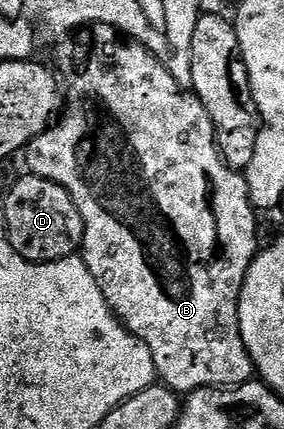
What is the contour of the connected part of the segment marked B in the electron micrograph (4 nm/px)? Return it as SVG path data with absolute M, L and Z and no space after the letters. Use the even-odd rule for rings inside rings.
M108 24L84 26L72 36L75 36L72 40L63 40L56 46L55 64L53 63L54 71L66 85L65 114L60 115L50 128L46 128L27 145L26 171L32 176L57 182L65 190L69 190L73 202L77 202L77 210L81 210L83 219L81 258L89 274L93 274L97 286L101 286L101 294L105 294L115 315L136 338L149 346L149 354L153 354L155 363L155 375L162 383L180 394L190 394L199 388L234 388L248 383L256 375L256 371L255 363L251 361L249 350L241 338L239 295L245 274L260 251L261 243L259 244L259 224L255 221L257 209L251 205L246 175L230 168L223 160L209 110L205 110L194 91L182 88L175 81L173 74L169 74L167 67L151 53L150 48Z

